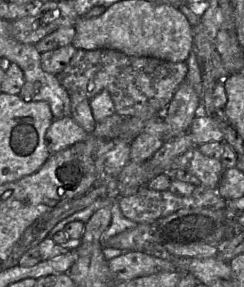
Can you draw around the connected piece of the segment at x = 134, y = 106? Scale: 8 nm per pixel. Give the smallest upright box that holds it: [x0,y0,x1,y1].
[55,49,187,119]

